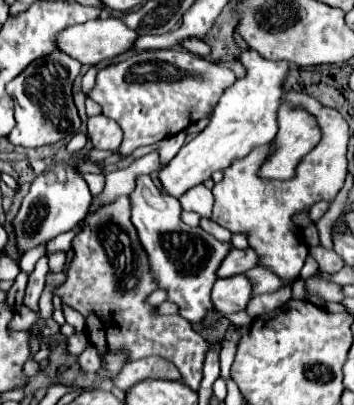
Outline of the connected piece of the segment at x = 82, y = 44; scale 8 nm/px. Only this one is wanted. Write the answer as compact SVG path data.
M117 17L113 19L95 19L95 21L87 21L83 25L73 25L69 29L63 29L57 35L57 45L63 53L67 53L69 57L87 63L87 65L97 65L99 61L105 59L113 59L117 55L123 55L127 51L133 49L135 41L137 41L137 33L133 29L129 29L125 23L121 23Z

